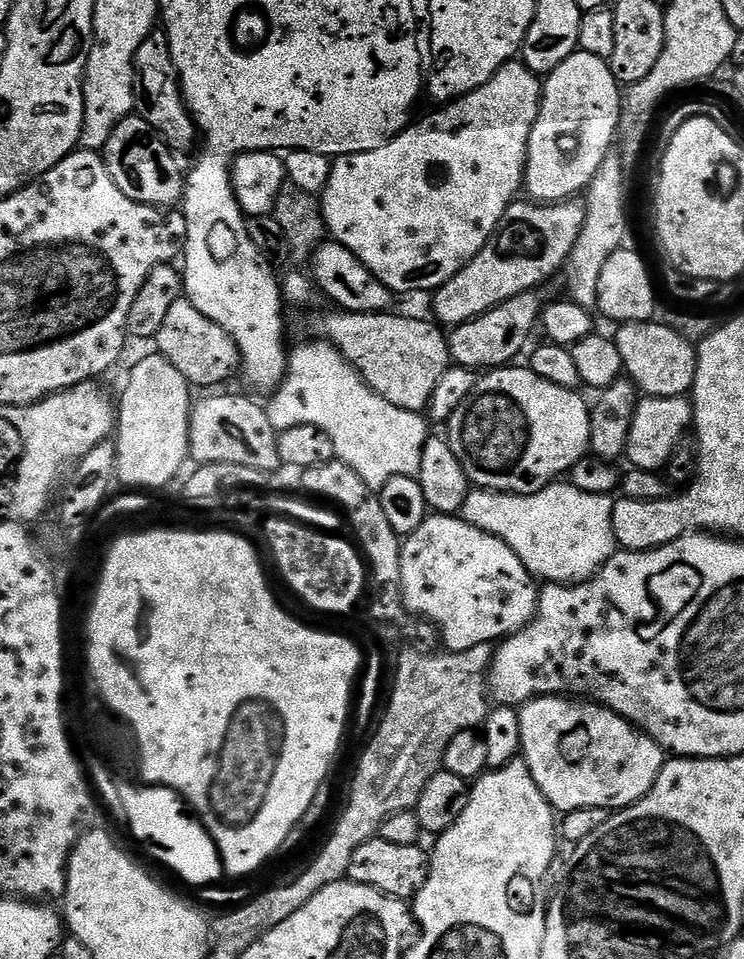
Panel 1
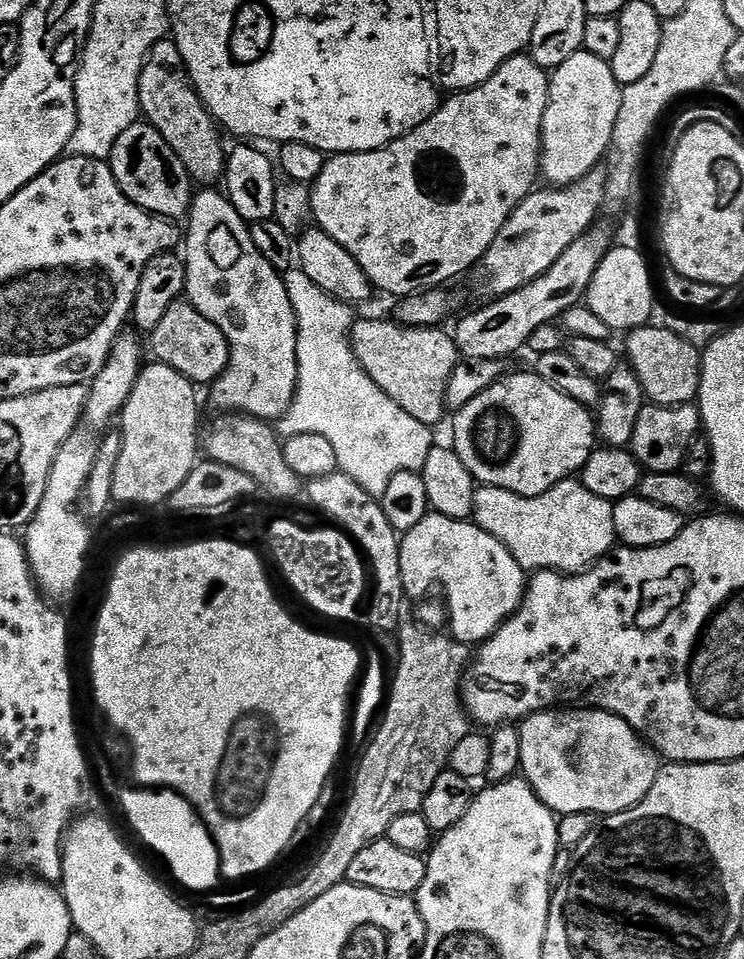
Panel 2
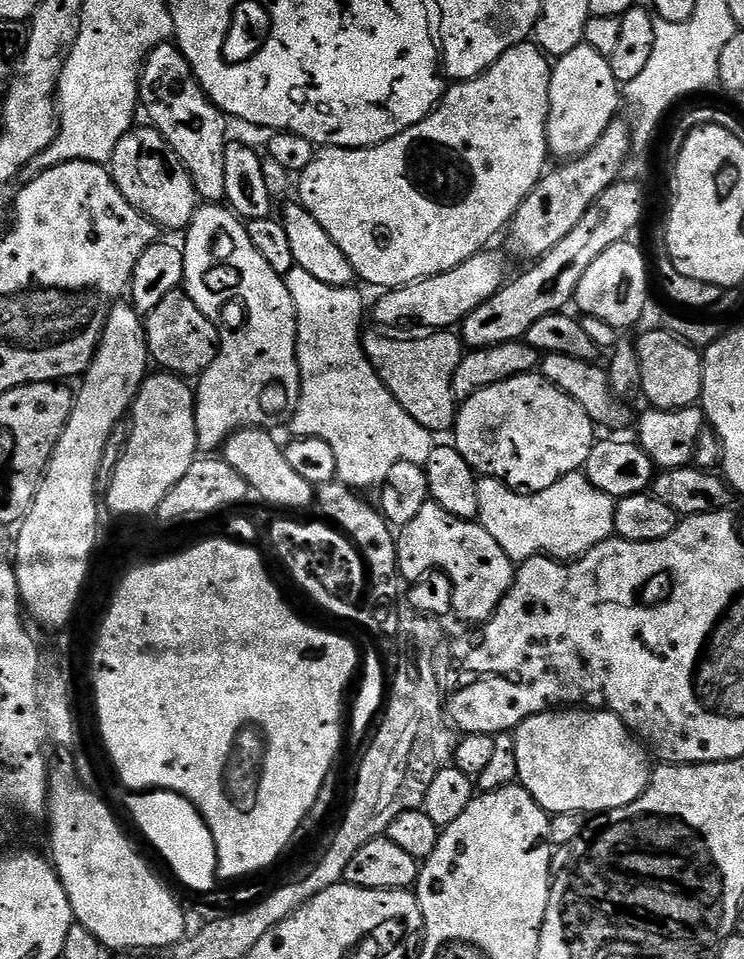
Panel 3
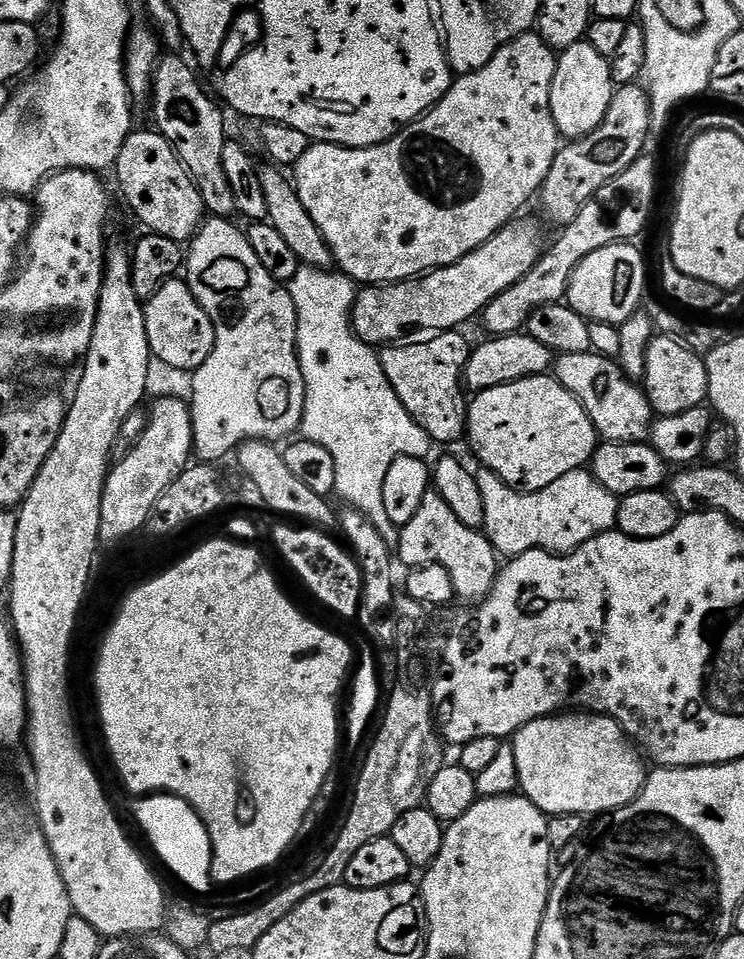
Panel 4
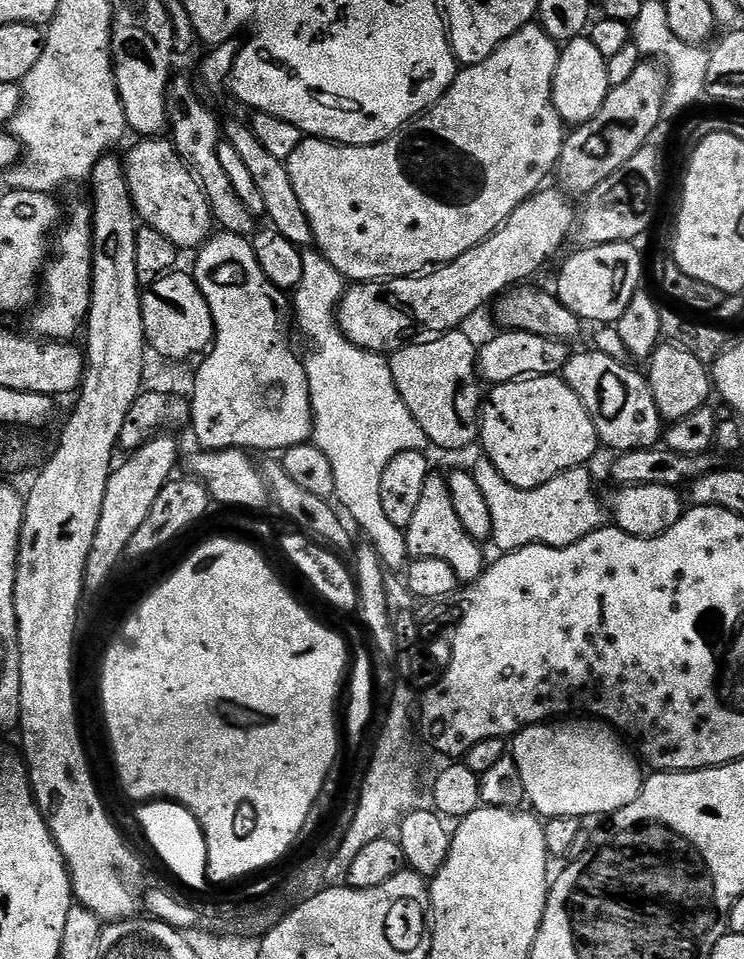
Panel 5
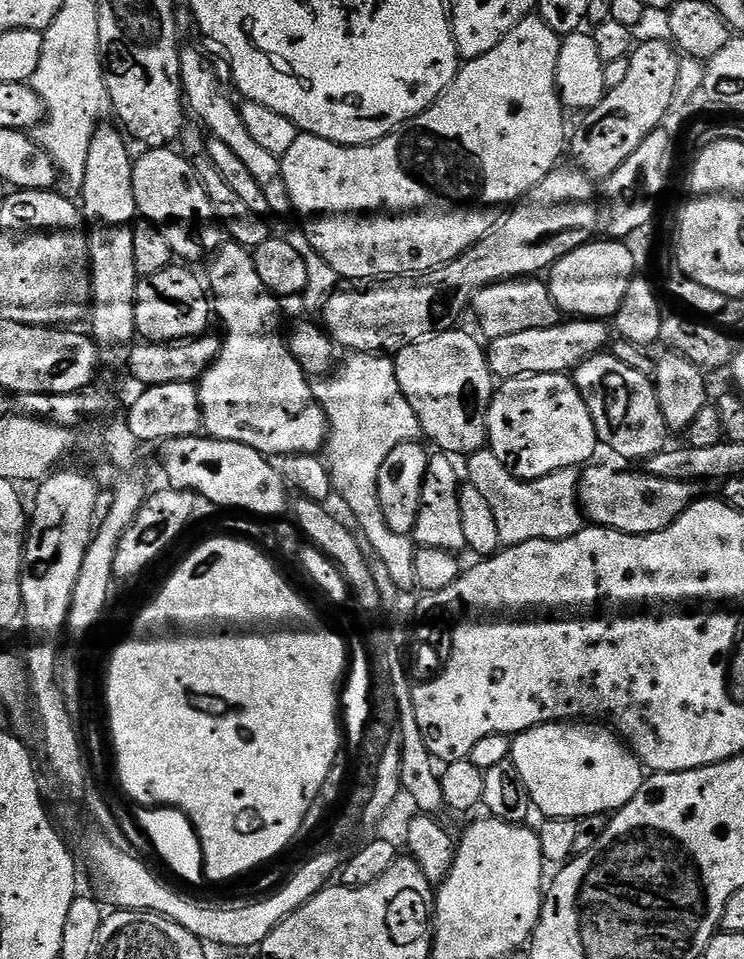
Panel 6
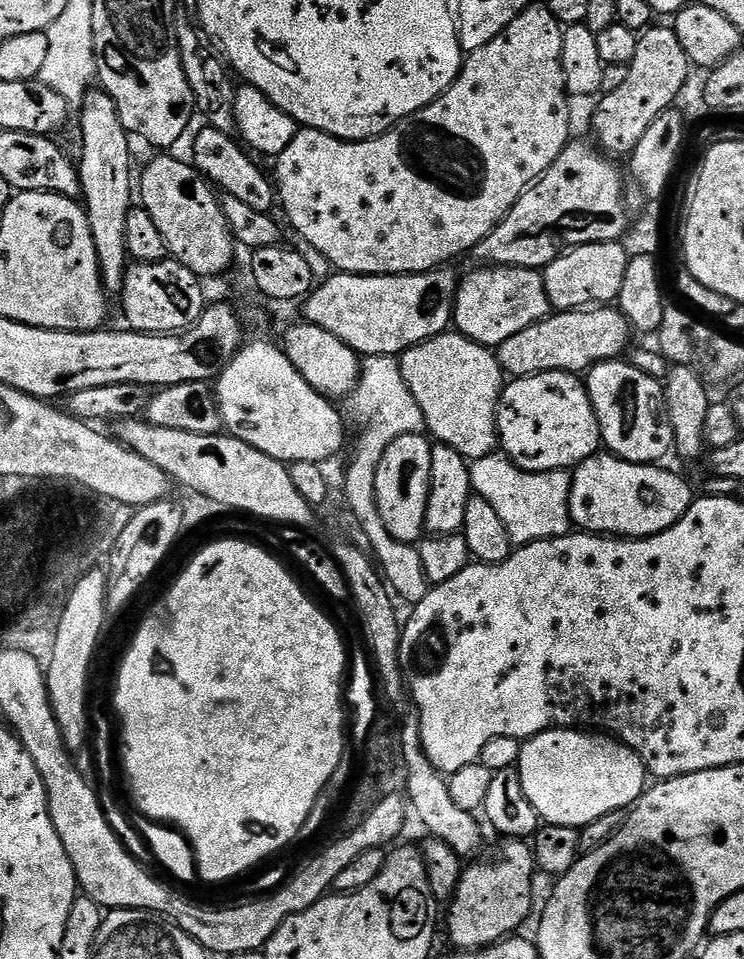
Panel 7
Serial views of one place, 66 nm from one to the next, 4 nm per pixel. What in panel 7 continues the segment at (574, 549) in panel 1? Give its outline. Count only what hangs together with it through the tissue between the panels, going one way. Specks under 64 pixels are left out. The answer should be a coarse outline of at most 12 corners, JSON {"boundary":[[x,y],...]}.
{"boundary":[[471,461],[513,545],[569,535],[572,472]]}

